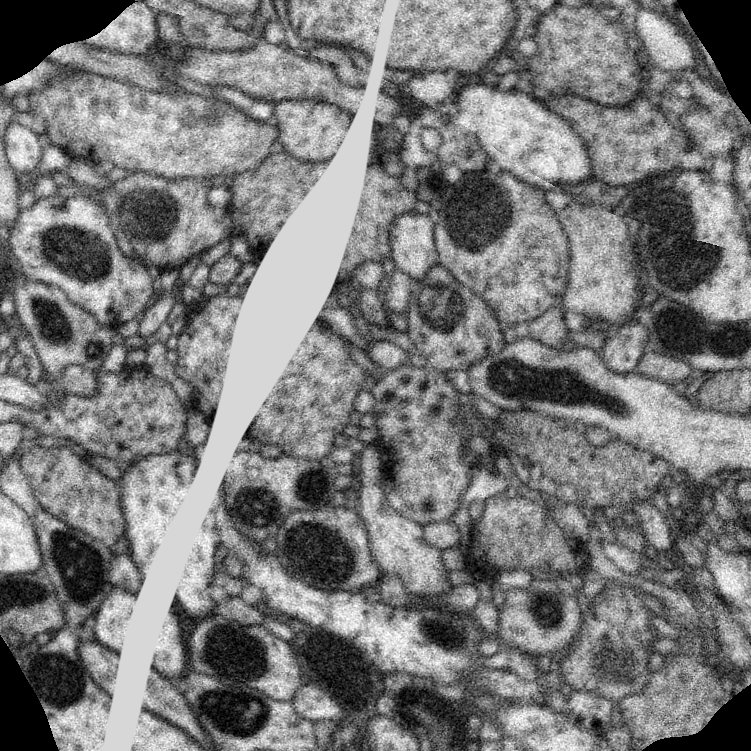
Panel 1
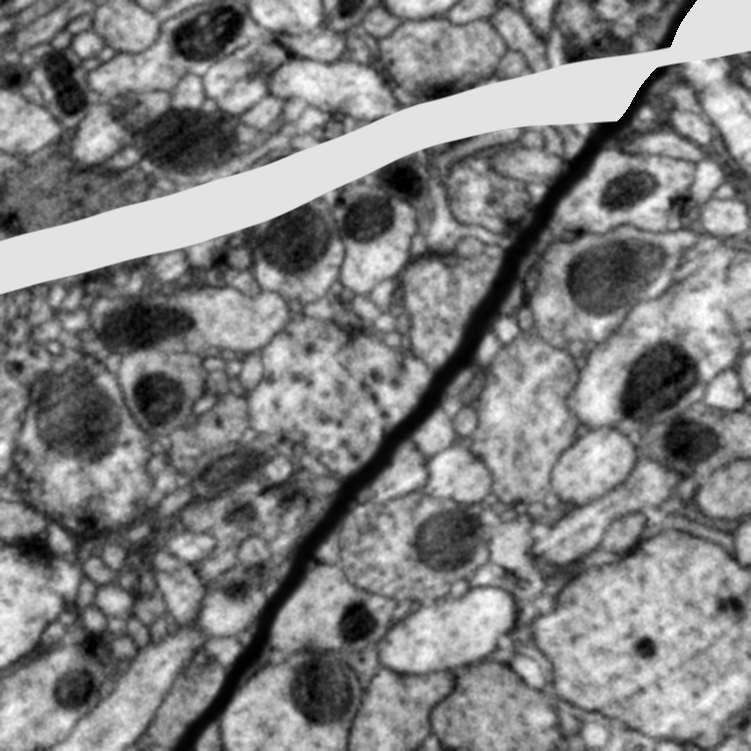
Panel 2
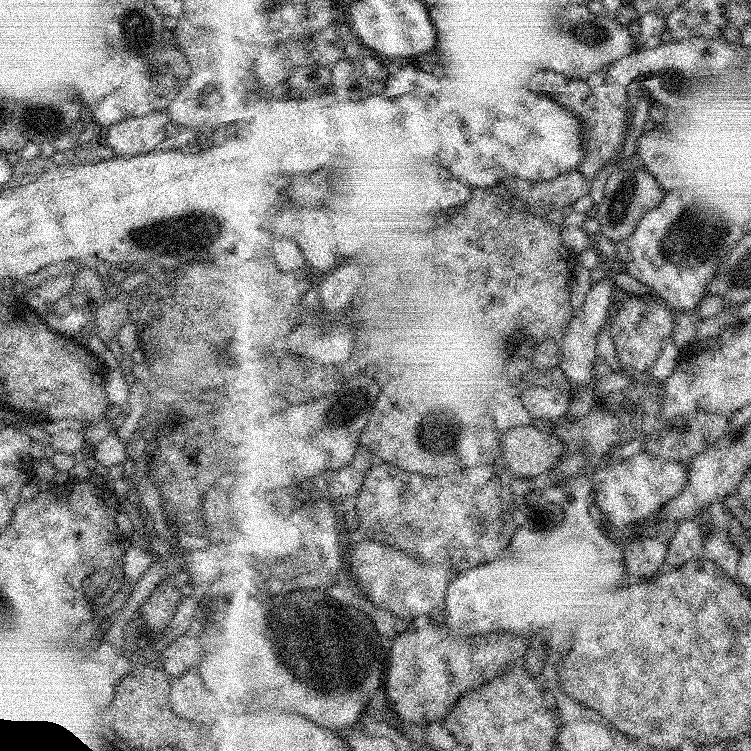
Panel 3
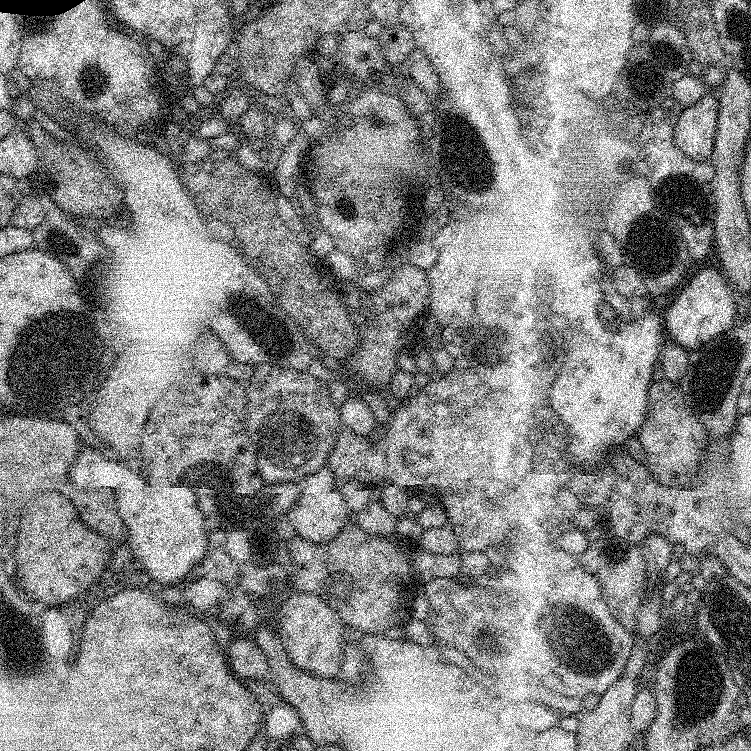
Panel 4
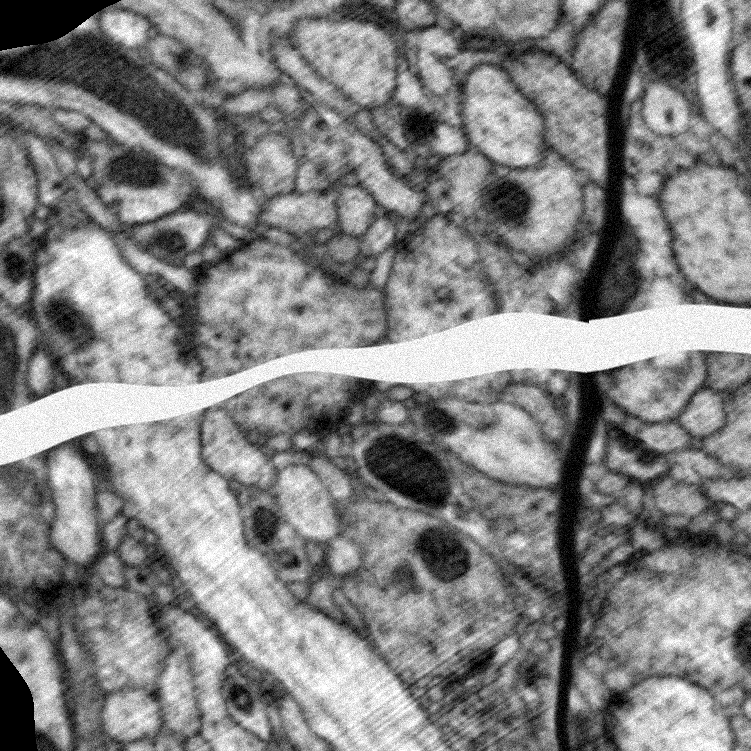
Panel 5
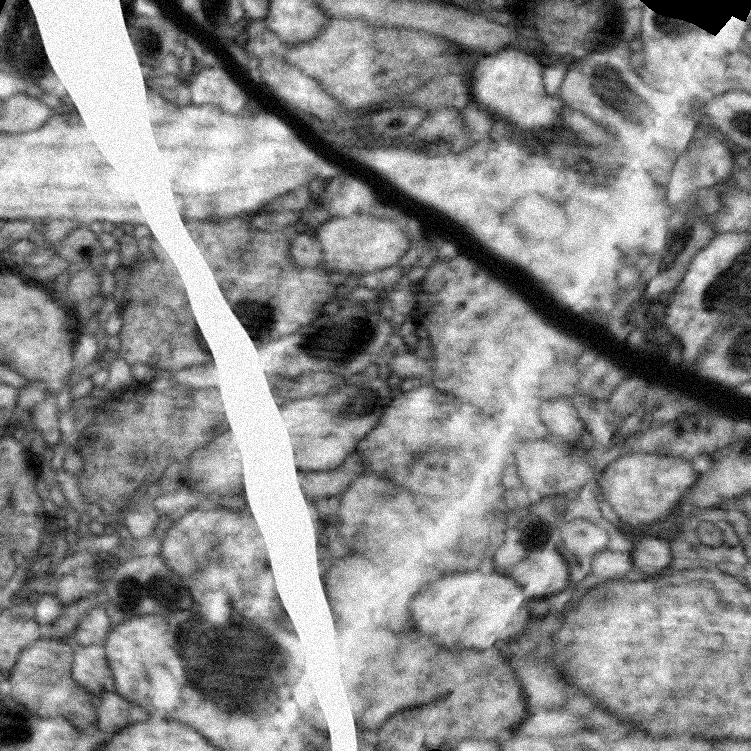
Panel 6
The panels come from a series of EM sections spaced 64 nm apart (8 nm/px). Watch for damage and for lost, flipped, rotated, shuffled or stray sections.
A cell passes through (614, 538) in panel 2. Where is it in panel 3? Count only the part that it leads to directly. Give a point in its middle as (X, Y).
(643, 559)

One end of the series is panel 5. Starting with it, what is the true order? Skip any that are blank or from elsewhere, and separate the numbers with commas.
5, 6, 3, 4, 1, 2

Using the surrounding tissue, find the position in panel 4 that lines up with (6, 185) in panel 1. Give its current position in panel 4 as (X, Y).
(592, 726)

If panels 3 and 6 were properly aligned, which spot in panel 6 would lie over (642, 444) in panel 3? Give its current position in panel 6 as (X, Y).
(652, 443)

